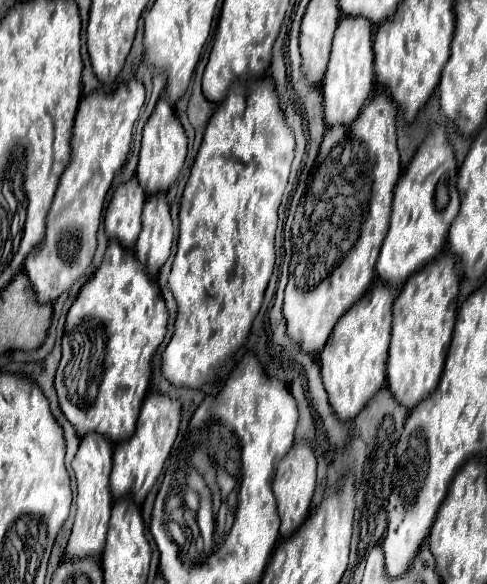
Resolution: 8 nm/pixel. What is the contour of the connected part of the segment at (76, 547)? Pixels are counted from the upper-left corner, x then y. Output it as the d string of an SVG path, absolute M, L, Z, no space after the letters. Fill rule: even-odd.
M90 433L82 437L80 449L72 461L74 473L76 473L76 485L78 485L78 497L76 497L76 521L72 527L72 535L66 545L66 557L68 559L100 559L102 555L102 541L106 543L106 531L110 521L110 509L112 509L112 495L110 495L110 471L112 471L112 443L104 435Z

